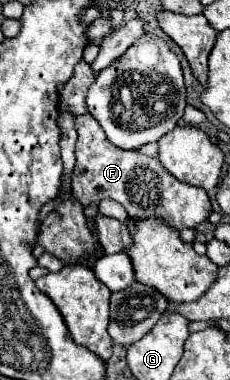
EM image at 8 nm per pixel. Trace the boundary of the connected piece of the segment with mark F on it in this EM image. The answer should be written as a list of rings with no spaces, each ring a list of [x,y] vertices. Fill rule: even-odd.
[[[90,113],[76,117],[76,129],[78,143],[76,175],[72,177],[72,197],[82,207],[100,203],[102,199],[114,199],[128,211],[130,219],[144,221],[150,217],[158,217],[176,231],[182,231],[186,227],[196,229],[212,213],[210,199],[202,187],[192,187],[174,179],[172,175],[168,175],[168,171],[164,171],[164,167],[160,167],[158,159],[154,157],[112,145]]]

